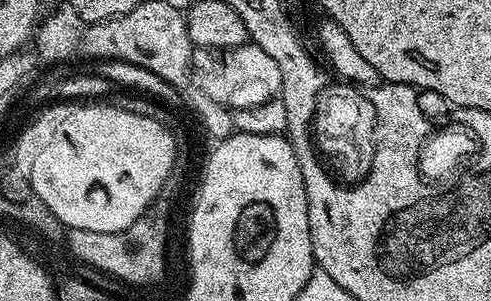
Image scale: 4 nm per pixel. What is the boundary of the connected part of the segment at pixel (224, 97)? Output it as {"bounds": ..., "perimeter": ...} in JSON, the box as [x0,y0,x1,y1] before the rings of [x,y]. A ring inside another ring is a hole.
{"bounds":[193,45,283,109],"perimeter":[[[254,45],[229,47],[222,54],[216,53],[211,49],[203,49],[194,56],[193,63],[198,70],[199,67],[203,70],[202,94],[207,95],[210,99],[217,101],[228,109],[259,107],[263,103],[268,103],[271,99],[276,98],[283,89],[283,78],[281,77],[281,69],[277,65],[277,61],[273,61],[273,57],[269,57],[269,53],[265,53],[265,49]]]}

